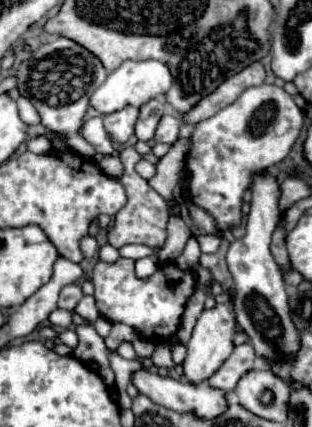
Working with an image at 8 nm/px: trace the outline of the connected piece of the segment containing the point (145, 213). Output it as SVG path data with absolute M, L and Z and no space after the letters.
M125 147L121 153L119 153L123 165L125 165L125 173L121 177L123 181L123 187L127 191L127 203L125 207L115 215L115 223L113 227L109 229L109 243L113 247L121 247L121 245L127 245L127 243L141 243L141 245L147 245L147 247L163 247L165 243L165 227L167 227L167 219L169 219L169 207L167 207L167 201L155 193L155 189L141 177L137 175L135 171L135 165L141 157L141 153L137 153L135 147Z

